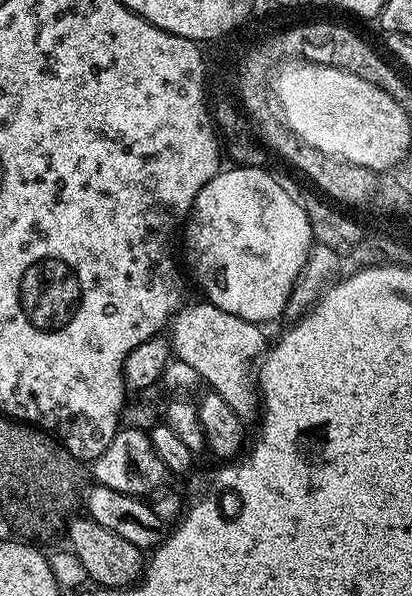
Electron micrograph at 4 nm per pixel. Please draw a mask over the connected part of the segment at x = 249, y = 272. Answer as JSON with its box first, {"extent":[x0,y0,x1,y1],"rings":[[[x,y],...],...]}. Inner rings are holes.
{"extent":[182,165,314,325],"rings":[[[239,165],[229,168],[229,171],[221,170],[198,193],[182,231],[182,259],[186,267],[188,262],[187,270],[196,274],[196,283],[204,290],[203,298],[207,302],[226,309],[226,313],[234,313],[234,317],[267,325],[288,310],[288,298],[314,246],[310,221],[299,198],[291,195],[271,175],[271,170]]]}

